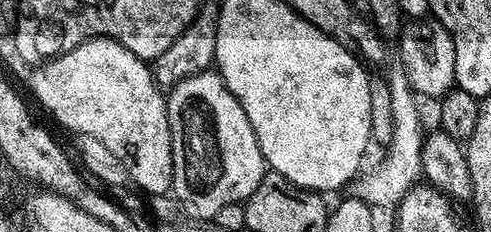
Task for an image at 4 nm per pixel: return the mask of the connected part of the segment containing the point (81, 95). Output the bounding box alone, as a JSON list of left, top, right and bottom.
[30,36,174,194]

